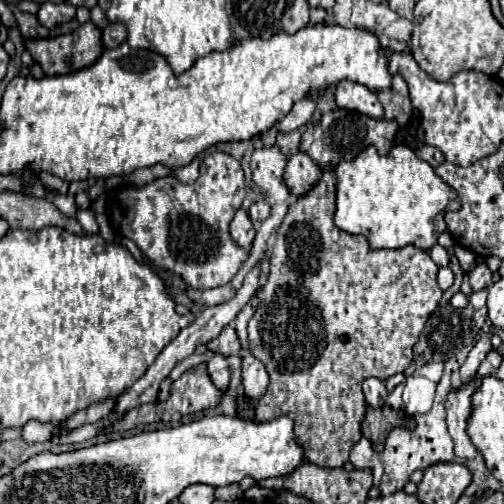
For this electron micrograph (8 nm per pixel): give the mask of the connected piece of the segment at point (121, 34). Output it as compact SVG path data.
M110 23L102 29L102 47L104 49L112 49L116 45L120 45L120 41L126 39L126 29L122 23Z

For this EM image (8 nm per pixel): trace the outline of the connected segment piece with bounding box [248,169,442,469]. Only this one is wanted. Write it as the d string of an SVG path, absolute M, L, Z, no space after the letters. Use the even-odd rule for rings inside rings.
M324 169L320 181L304 195L300 195L294 205L288 207L288 213L282 221L282 225L276 231L276 239L270 247L270 275L266 285L258 291L258 299L260 305L254 313L254 317L248 323L248 337L250 337L250 351L256 359L260 359L268 373L270 373L270 387L268 393L258 401L256 405L256 421L270 421L282 415L288 415L296 421L296 437L300 437L300 441L308 441L308 453L306 459L318 467L342 467L348 461L348 453L350 449L360 441L362 431L360 431L360 423L364 419L366 413L366 399L362 393L362 381L366 377L378 377L382 381L386 381L390 375L394 373L402 373L410 361L412 361L412 345L418 341L420 331L424 329L428 317L432 315L432 311L438 307L438 301L442 299L442 291L436 283L436 273L438 273L438 265L432 261L432 257L414 247L414 245L406 245L402 249L372 249L368 245L368 239L364 235L352 235L346 233L342 229L338 229L332 221L334 211L336 211L336 173L332 169Z

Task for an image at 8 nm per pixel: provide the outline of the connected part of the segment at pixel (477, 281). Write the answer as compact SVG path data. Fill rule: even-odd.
M480 263L470 273L470 287L472 291L480 291L480 289L486 289L488 285L492 285L492 271L484 263Z

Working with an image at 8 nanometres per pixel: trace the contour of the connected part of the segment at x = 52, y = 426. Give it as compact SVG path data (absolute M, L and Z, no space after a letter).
M28 421L22 427L22 437L30 443L34 441L48 441L56 431L64 429L64 421L58 423L42 423L42 421Z

